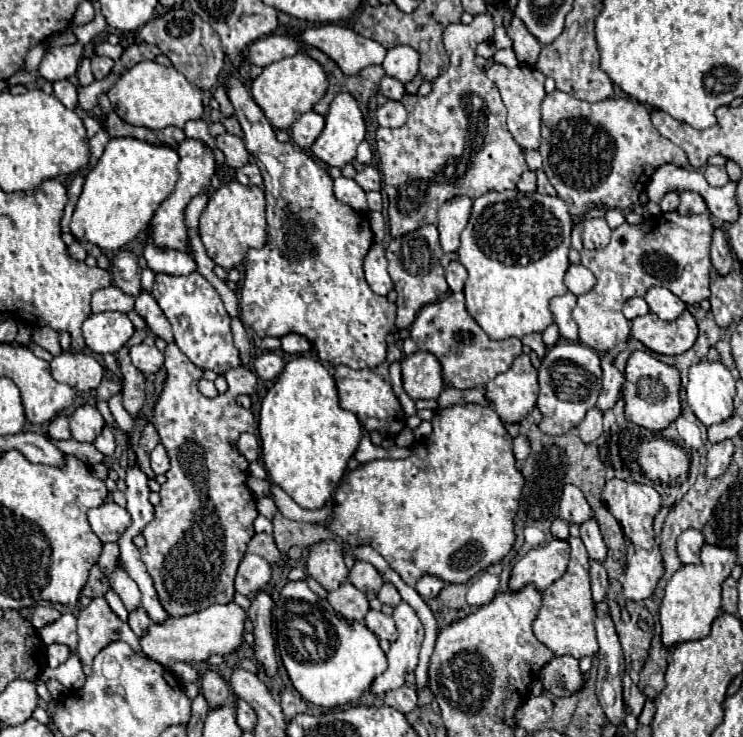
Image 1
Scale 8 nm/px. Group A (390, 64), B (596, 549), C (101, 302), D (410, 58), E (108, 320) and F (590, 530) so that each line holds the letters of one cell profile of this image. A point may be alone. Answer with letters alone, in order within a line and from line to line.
A D
B F
C
E

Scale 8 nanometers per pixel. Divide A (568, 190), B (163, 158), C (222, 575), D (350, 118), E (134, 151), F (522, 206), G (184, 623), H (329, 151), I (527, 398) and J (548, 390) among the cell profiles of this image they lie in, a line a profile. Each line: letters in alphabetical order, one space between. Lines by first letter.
A
B E
C
D H
F
G
I
J

